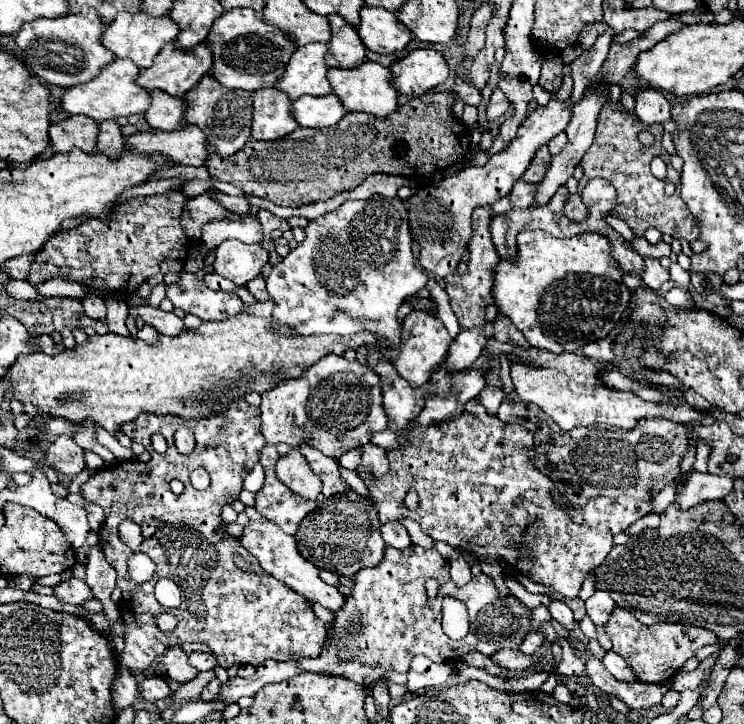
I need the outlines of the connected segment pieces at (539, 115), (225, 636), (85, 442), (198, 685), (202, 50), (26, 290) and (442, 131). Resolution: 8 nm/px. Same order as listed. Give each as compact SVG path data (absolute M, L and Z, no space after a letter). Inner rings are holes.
M552 96L548 106L538 106L520 126L518 136L498 154L494 154L486 166L468 166L452 176L446 176L444 180L426 186L412 194L408 198L408 212L412 222L412 236L420 244L420 266L426 272L434 272L438 278L446 278L448 274L454 274L462 254L468 250L468 242L472 238L472 226L470 216L476 206L488 206L500 200L502 196L510 194L514 182L522 178L524 170L532 162L536 150L544 146L550 138L564 132L568 122L572 120L572 102L560 100L558 96Z
M234 400L230 410L226 410L224 414L214 414L212 420L216 420L216 424L214 422L200 422L200 420L192 420L188 424L184 420L178 420L176 416L166 418L166 416L156 416L156 414L140 414L140 418L136 418L136 422L122 424L122 432L126 436L130 436L134 442L140 442L152 454L152 460L150 462L130 460L130 462L120 462L120 464L116 462L108 468L96 470L88 478L88 482L84 482L80 486L80 494L84 496L84 500L102 506L106 512L106 522L104 522L106 530L100 532L98 546L102 548L110 566L118 572L118 588L122 588L122 599L118 606L121 610L121 619L126 624L126 646L118 654L118 662L120 662L120 666L126 666L130 670L146 670L146 666L150 666L154 659L165 654L170 644L184 644L184 642L200 642L200 644L210 646L218 658L218 664L226 670L234 664L240 664L240 666L250 664L256 668L268 658L280 660L280 662L298 660L298 658L316 658L322 652L322 646L324 646L326 636L328 636L328 628L314 614L312 604L304 602L304 598L300 598L294 590L288 590L288 586L284 586L284 582L262 572L258 568L258 564L254 562L254 558L250 558L248 552L240 546L240 542L222 530L224 522L220 518L220 508L224 504L230 504L234 498L238 498L238 494L242 490L244 476L260 460L260 450L266 444L264 436L260 432L260 410L250 406L246 400ZM178 426L190 426L190 430L194 432L196 448L192 454L186 454L186 456L178 454L178 450L174 446L174 432L178 430ZM156 432L160 432L168 442L168 450L164 454L156 454L152 448L150 438ZM200 466L210 472L211 483L208 490L194 490L190 486L190 472L200 468ZM172 478L178 478L184 482L184 486L186 486L184 494L180 494L180 496L172 494L172 490L170 490ZM126 518L134 520L142 528L144 542L140 544L142 546L140 550L156 562L156 572L153 579L145 582L142 586L132 582L128 576L127 561L132 550L126 548L126 544L118 536L118 526ZM236 556L250 562L250 566L254 570L252 572L240 570L234 564ZM160 578L170 578L170 580L178 582L178 586L182 588L182 604L178 606L180 612L170 612L176 618L182 618L182 642L178 642L178 628L174 628L170 632L162 632L154 622L162 610L168 612L168 608L156 604L154 596L154 586Z
M84 420L84 428L76 434L74 442L76 442L80 448L84 448L84 450L90 450L90 452L100 454L106 464L112 464L112 462L116 460L116 456L114 456L110 450L106 450L104 446L100 446L100 444L96 442L96 438L94 438L94 428L96 428L94 420Z
M210 670L210 672L200 672L196 680L190 680L190 682L180 684L180 686L172 692L172 696L168 698L170 704L184 704L184 702L190 702L190 700L198 700L202 686L206 686L208 680L212 680L212 678L214 678L214 670Z
M168 42L160 54L156 56L156 62L152 68L146 68L146 70L140 70L140 76L136 78L136 82L140 86L144 86L146 90L164 90L172 96L184 96L188 90L192 90L202 76L206 76L210 70L212 70L212 50L206 42L190 48L190 50L180 50L176 46L176 42Z
M10 280L6 284L6 292L12 296L12 298L18 298L18 300L30 300L30 302L38 302L42 296L40 292L30 286L26 280Z
M428 92L408 100L388 118L376 118L364 112L348 112L336 126L314 130L298 128L276 142L248 140L242 150L224 158L208 156L210 174L238 186L244 194L266 198L278 206L304 206L316 200L328 200L342 190L360 186L372 174L426 176L464 160L470 152L470 130L454 118L452 104L456 94Z

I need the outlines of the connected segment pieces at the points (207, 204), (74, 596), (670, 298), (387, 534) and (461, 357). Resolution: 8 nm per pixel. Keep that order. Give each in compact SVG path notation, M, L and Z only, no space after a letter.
M200 194L196 198L192 198L182 214L182 226L188 234L188 238L198 240L202 236L202 226L208 222L216 222L216 220L232 220L232 222L242 222L240 216L230 214L226 208L222 208L214 198L210 198L208 194Z
M76 578L64 580L58 586L54 586L54 594L58 600L70 602L70 604L84 604L84 602L94 598L88 584L84 580L76 580Z
M674 287L671 290L668 290L668 292L666 292L666 296L664 296L664 300L666 300L668 304L672 304L672 306L676 306L678 308L688 306L690 299L691 296L689 293L679 287Z
M388 522L380 528L380 532L382 532L382 538L386 544L390 544L394 548L406 548L408 546L408 544L404 544L404 538L410 540L410 536L408 536L408 530L400 522Z
M492 324L480 330L462 330L450 344L450 350L446 356L446 370L456 372L456 370L468 370L470 366L474 366L474 362L482 354L486 338L492 338Z

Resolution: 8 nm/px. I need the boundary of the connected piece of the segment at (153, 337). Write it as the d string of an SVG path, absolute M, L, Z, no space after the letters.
M144 324L144 328L140 328L138 330L138 334L136 334L140 340L144 340L144 342L148 342L148 344L156 344L158 342L158 338L162 336L154 326L150 326L150 324Z

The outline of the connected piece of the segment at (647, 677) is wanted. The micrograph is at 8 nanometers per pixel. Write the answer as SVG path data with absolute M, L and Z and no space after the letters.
M614 606L604 630L612 640L612 650L628 662L640 682L668 682L678 670L684 668L688 658L696 656L696 650L718 642L718 636L712 634L712 630L698 628L692 624L644 626L630 610L622 606Z

